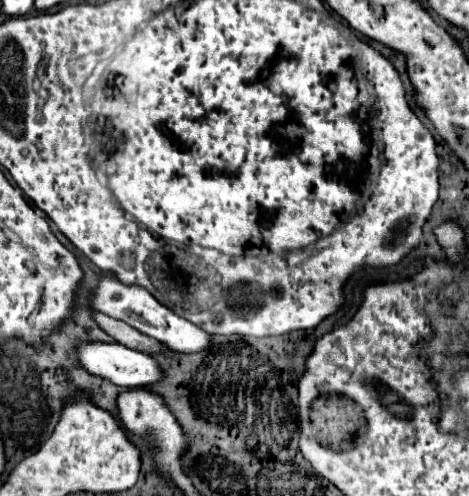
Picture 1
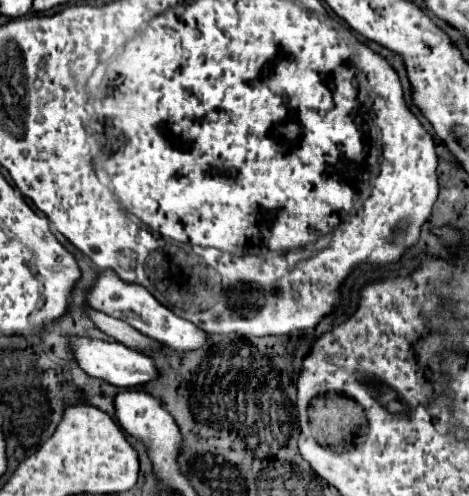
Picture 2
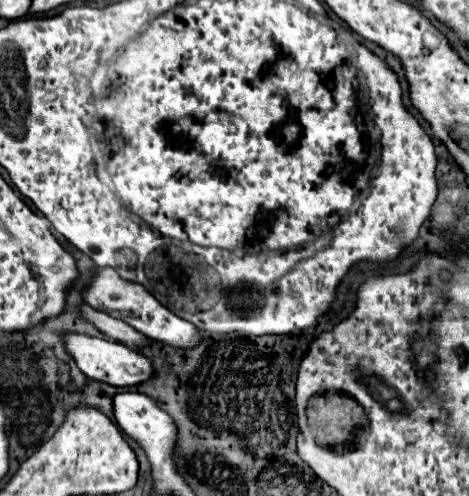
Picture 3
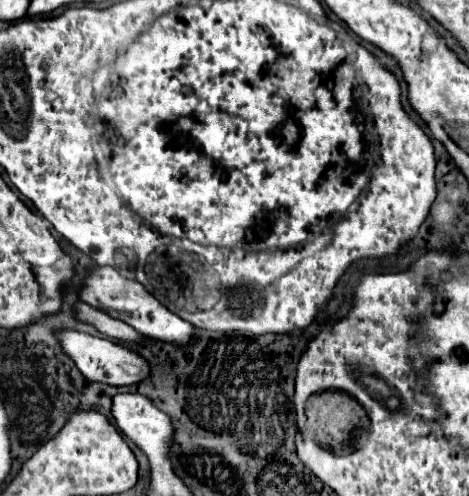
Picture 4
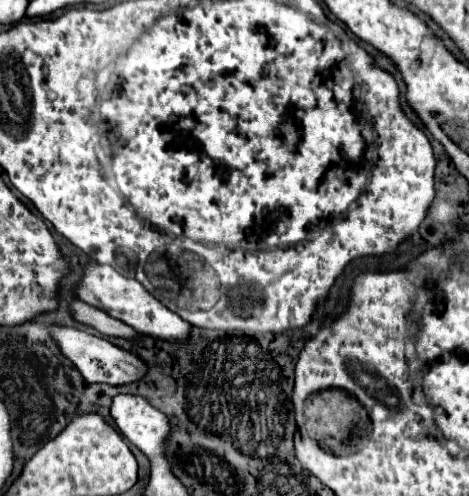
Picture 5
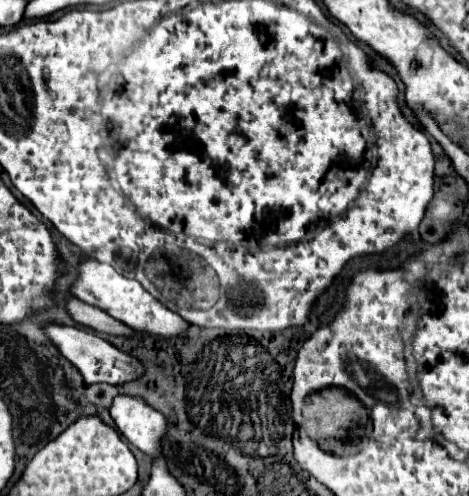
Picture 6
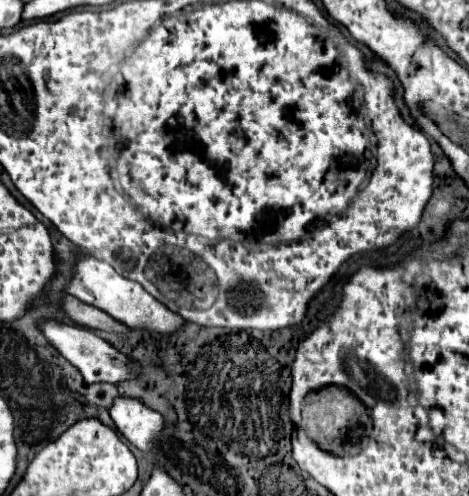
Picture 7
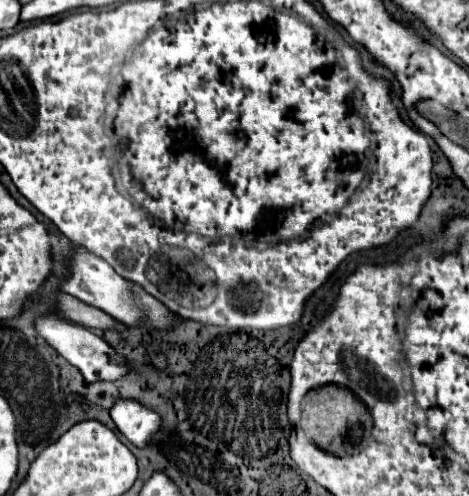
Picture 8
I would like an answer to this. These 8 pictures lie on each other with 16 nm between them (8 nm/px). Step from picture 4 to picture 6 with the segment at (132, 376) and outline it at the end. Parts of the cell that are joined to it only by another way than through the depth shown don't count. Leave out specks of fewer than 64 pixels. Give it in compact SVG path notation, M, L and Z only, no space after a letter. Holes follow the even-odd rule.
M50 324L46 332L48 332L48 338L58 346L62 356L68 358L80 370L80 374L88 384L94 384L94 382L124 384L124 382L138 380L144 374L144 364L138 358L134 358L128 352L122 352L120 348L116 348L114 344L110 344L108 340L96 334L90 334L74 326L60 326L60 324Z

